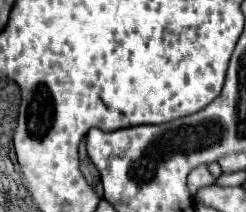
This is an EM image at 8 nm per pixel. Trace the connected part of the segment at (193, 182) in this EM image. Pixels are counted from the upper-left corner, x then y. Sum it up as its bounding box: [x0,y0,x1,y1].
[187,166,215,194]

